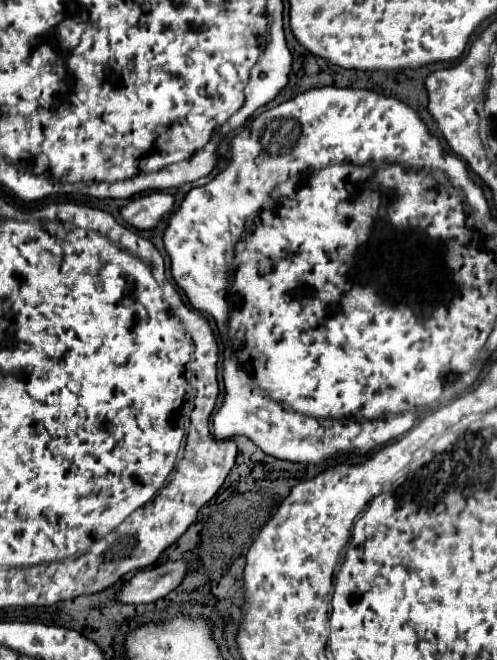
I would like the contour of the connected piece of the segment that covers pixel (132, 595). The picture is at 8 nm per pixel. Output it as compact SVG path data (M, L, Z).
M167 561L147 571L139 571L119 593L123 603L153 603L171 593L185 577L187 561Z

